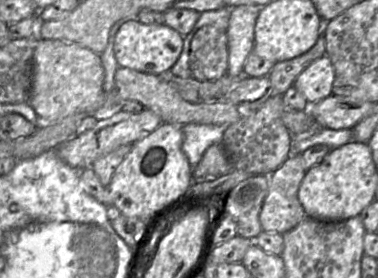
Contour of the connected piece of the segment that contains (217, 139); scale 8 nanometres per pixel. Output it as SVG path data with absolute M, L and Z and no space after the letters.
M195 123L182 126L182 151L192 168L196 167L210 146L222 143L228 126Z

